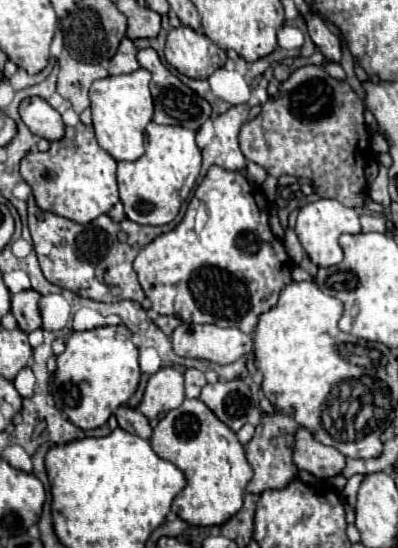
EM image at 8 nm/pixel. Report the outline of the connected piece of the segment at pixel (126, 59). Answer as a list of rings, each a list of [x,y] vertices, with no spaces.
[[[123,39],[115,57],[109,61],[109,75],[123,75],[123,73],[133,73],[139,69],[139,63],[135,61],[137,47],[133,45],[131,39]]]

